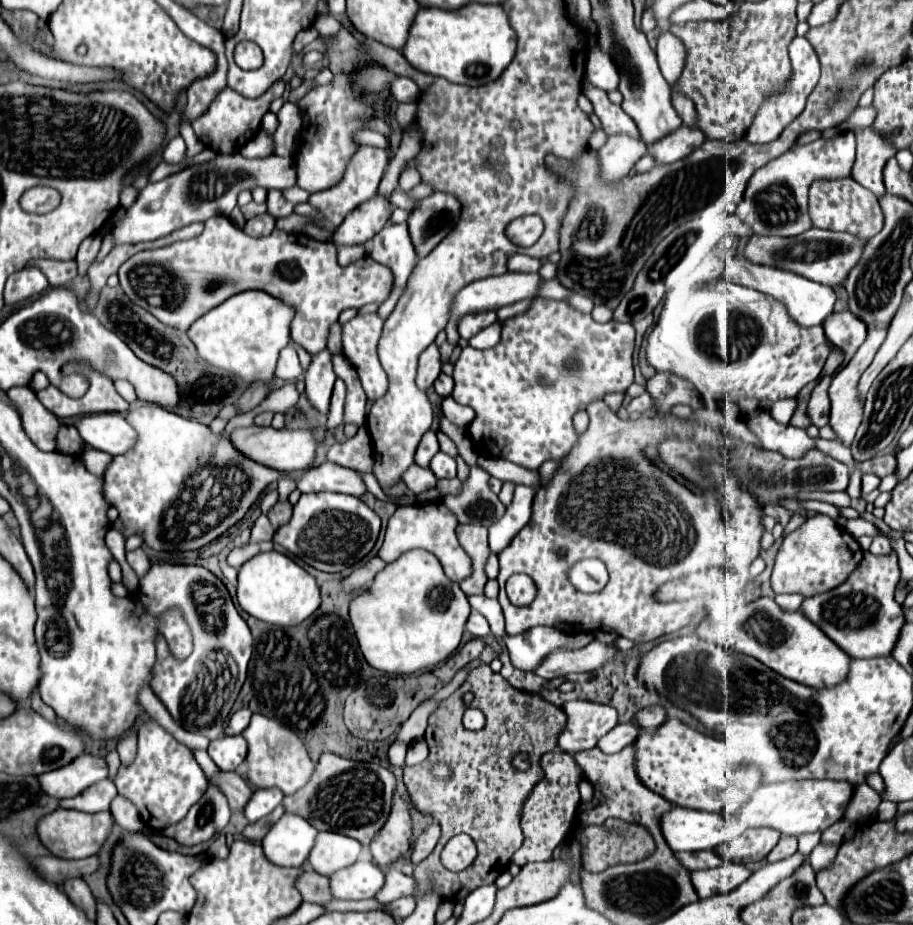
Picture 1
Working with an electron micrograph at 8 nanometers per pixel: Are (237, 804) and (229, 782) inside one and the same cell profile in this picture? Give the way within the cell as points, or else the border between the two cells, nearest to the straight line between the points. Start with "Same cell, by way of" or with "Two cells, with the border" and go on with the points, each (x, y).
Same cell, by way of (235, 794)

